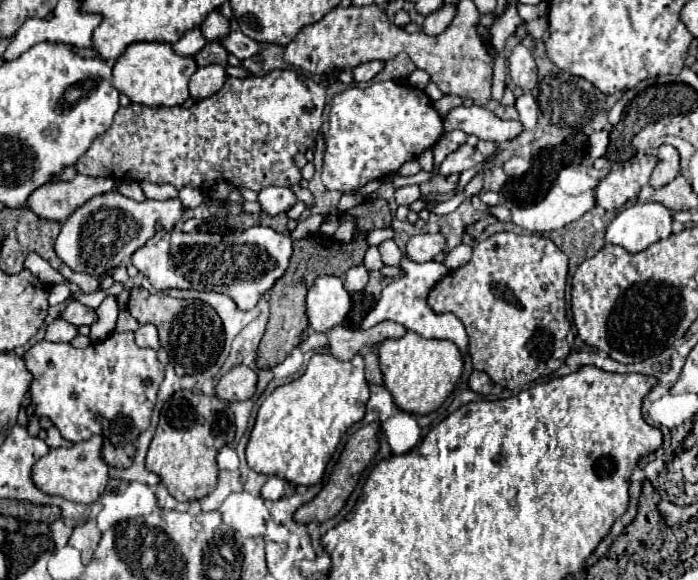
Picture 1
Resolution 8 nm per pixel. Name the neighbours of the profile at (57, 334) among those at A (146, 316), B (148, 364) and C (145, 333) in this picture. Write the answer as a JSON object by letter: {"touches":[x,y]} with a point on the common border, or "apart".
{"A":"apart","B":{"touches":[56,342]},"C":"apart"}

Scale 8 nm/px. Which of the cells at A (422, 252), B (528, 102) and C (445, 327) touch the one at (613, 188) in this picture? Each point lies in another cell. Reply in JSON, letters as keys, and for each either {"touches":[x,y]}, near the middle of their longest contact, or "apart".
{"A":"apart","B":"apart","C":"apart"}

